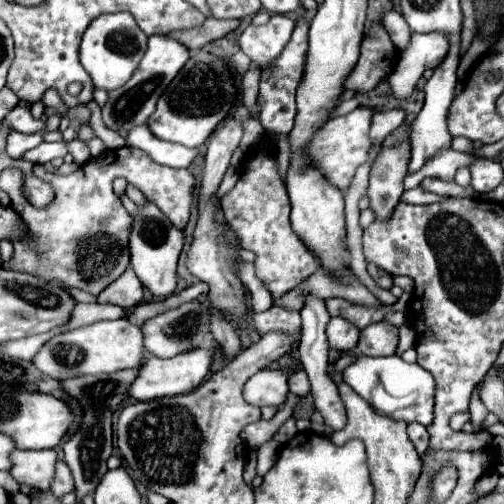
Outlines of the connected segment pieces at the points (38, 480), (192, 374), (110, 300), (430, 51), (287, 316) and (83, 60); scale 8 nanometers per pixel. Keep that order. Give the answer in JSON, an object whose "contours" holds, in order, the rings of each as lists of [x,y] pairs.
{"contours":[[[[14,450],[10,454],[10,462],[10,474],[18,484],[28,484],[42,490],[50,488],[56,464],[54,450]]],[[[196,348],[194,352],[186,352],[182,356],[174,356],[168,360],[150,356],[146,364],[140,368],[136,380],[130,384],[128,396],[132,396],[134,400],[156,400],[164,396],[186,394],[204,380],[210,364],[212,364],[212,350],[206,350],[206,348]]],[[[128,268],[118,280],[114,280],[100,296],[100,304],[118,304],[122,308],[134,308],[143,300],[144,287],[136,278],[134,270]]],[[[444,32],[430,34],[412,34],[410,48],[402,52],[400,62],[394,72],[388,76],[392,92],[396,98],[408,98],[422,76],[424,70],[436,68],[448,54],[450,42]]],[[[272,304],[268,310],[252,314],[252,326],[260,334],[266,334],[268,330],[274,330],[274,328],[286,330],[286,332],[298,332],[300,330],[300,312]]],[[[128,12],[102,14],[96,20],[92,20],[82,36],[80,64],[90,74],[94,88],[112,92],[122,84],[126,84],[126,80],[130,80],[130,76],[134,74],[136,66],[140,64],[146,52],[146,40],[148,36],[136,26],[134,18]]]]}

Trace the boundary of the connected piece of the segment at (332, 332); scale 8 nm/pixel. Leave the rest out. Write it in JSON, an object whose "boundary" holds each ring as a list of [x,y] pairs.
{"boundary":[[[330,318],[328,322],[328,328],[326,328],[326,336],[328,336],[328,344],[330,348],[336,348],[336,350],[352,350],[356,348],[356,342],[358,342],[358,328],[344,320],[344,318]]]}

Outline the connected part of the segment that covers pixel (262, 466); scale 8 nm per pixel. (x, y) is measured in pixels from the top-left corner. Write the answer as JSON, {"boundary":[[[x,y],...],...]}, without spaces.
{"boundary":[[[268,440],[266,444],[260,446],[260,450],[258,450],[258,468],[256,468],[258,476],[264,476],[274,466],[276,456],[278,456],[278,448],[280,448],[280,444],[274,442],[274,440]]]}

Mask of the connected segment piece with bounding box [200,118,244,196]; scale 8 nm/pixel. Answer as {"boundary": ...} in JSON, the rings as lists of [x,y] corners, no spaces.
{"boundary":[[[226,118],[208,138],[206,156],[204,156],[206,166],[204,166],[204,176],[200,182],[204,196],[210,196],[218,190],[222,176],[230,164],[232,152],[238,148],[242,134],[244,134],[242,124],[236,118]]]}

